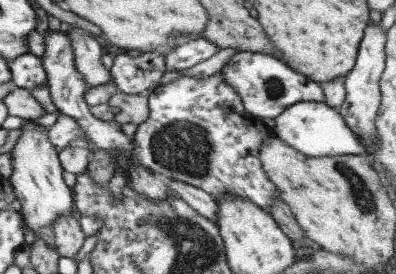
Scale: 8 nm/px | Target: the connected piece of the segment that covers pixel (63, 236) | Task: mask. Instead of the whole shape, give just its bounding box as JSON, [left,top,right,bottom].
[52,216,85,257]

